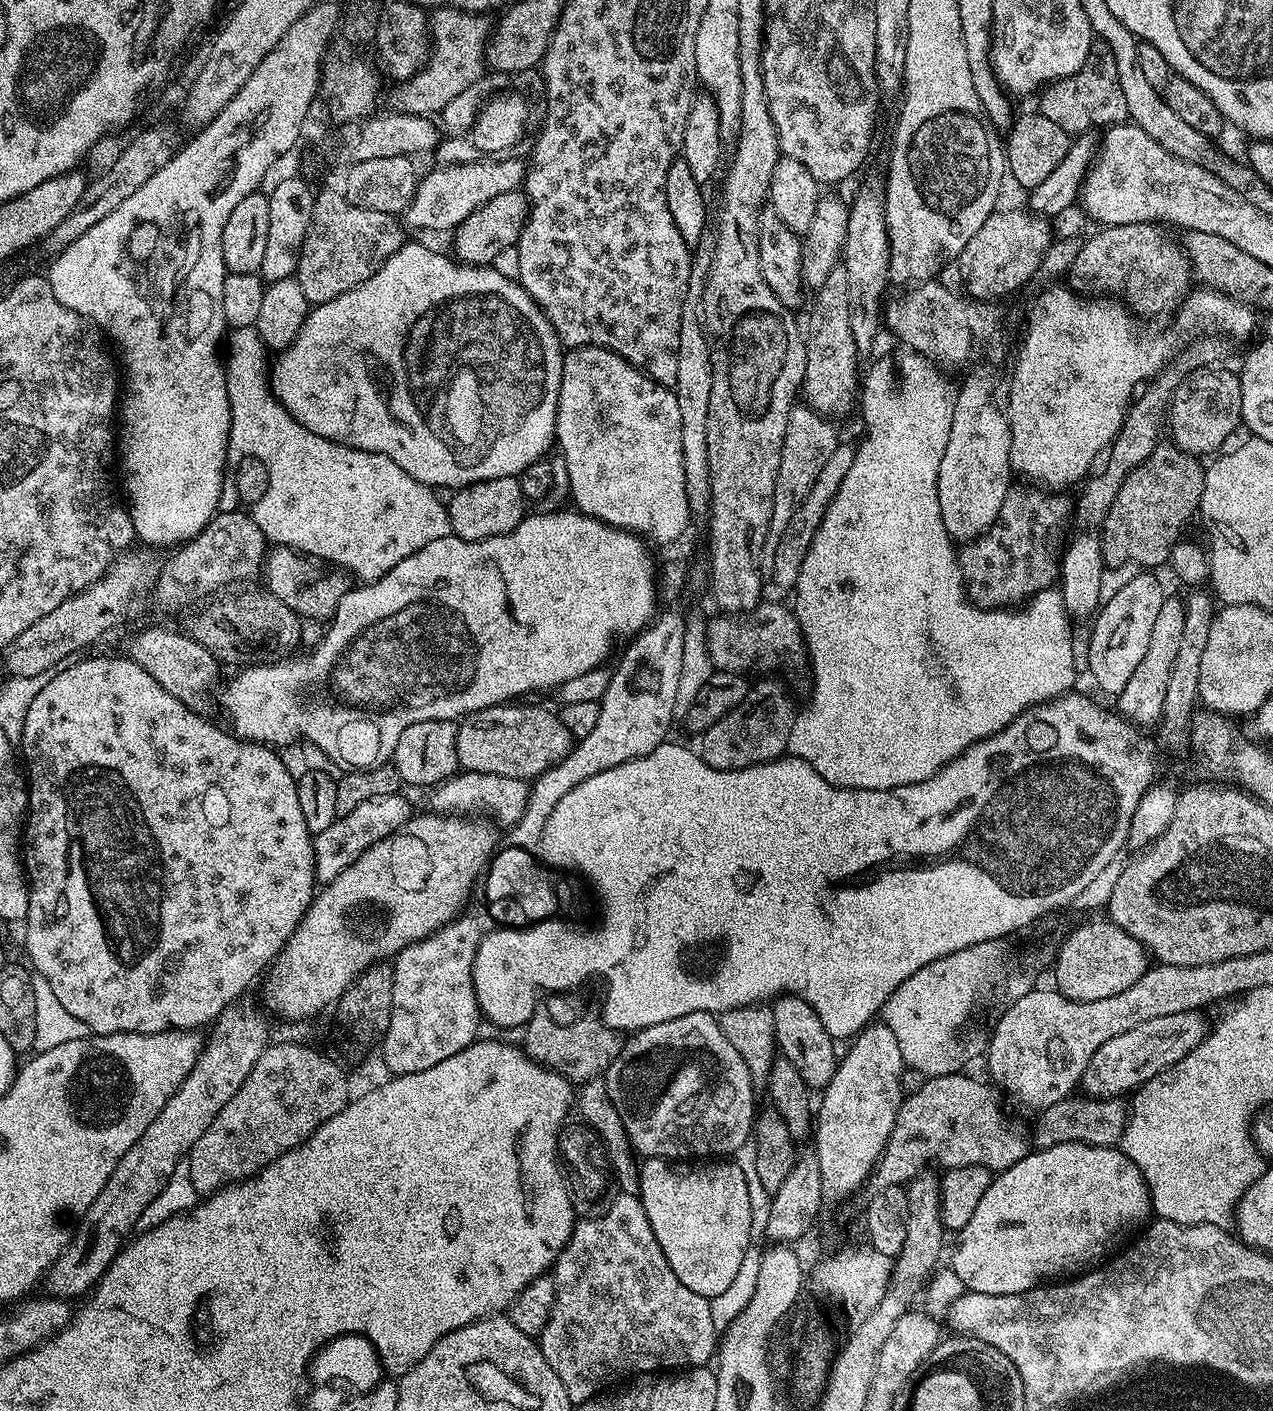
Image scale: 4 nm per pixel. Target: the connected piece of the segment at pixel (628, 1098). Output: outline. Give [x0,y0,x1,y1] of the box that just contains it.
[602,1013,758,1162]

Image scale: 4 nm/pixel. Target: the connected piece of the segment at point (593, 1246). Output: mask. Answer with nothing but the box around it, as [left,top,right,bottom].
[554,1195,718,1370]

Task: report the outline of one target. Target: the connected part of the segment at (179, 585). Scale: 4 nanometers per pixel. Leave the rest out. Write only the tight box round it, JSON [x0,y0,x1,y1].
[154,511,266,612]

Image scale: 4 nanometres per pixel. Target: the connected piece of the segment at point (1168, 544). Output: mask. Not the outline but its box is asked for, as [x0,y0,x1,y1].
[1099,442,1205,570]

